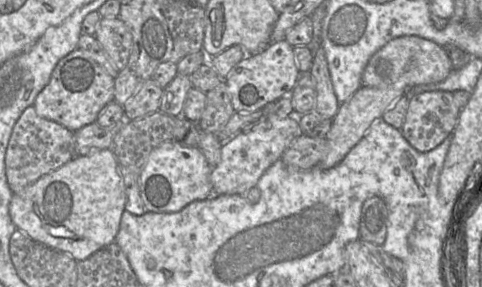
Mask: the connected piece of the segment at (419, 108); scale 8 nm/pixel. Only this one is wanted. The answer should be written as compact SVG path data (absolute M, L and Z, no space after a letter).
M428 91L412 95L401 130L409 144L420 152L436 148L452 134L459 117L460 108L456 105L453 93L448 91Z

